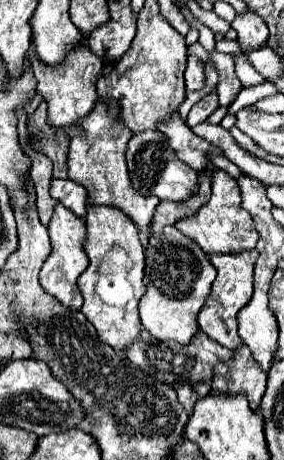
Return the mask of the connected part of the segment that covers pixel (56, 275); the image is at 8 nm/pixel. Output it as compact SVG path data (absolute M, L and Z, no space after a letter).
M57 204L55 206L55 212L53 212L53 218L49 222L49 236L51 236L51 254L49 258L45 260L43 268L41 268L41 274L39 274L39 280L41 280L41 286L47 290L47 294L55 296L57 300L61 300L63 306L67 308L73 308L73 310L79 310L81 304L83 304L83 296L77 288L77 278L85 272L85 268L89 266L89 258L83 250L83 242L85 242L85 236L87 236L87 230L85 230L85 222L83 218L75 216L71 210L67 210L65 206Z

